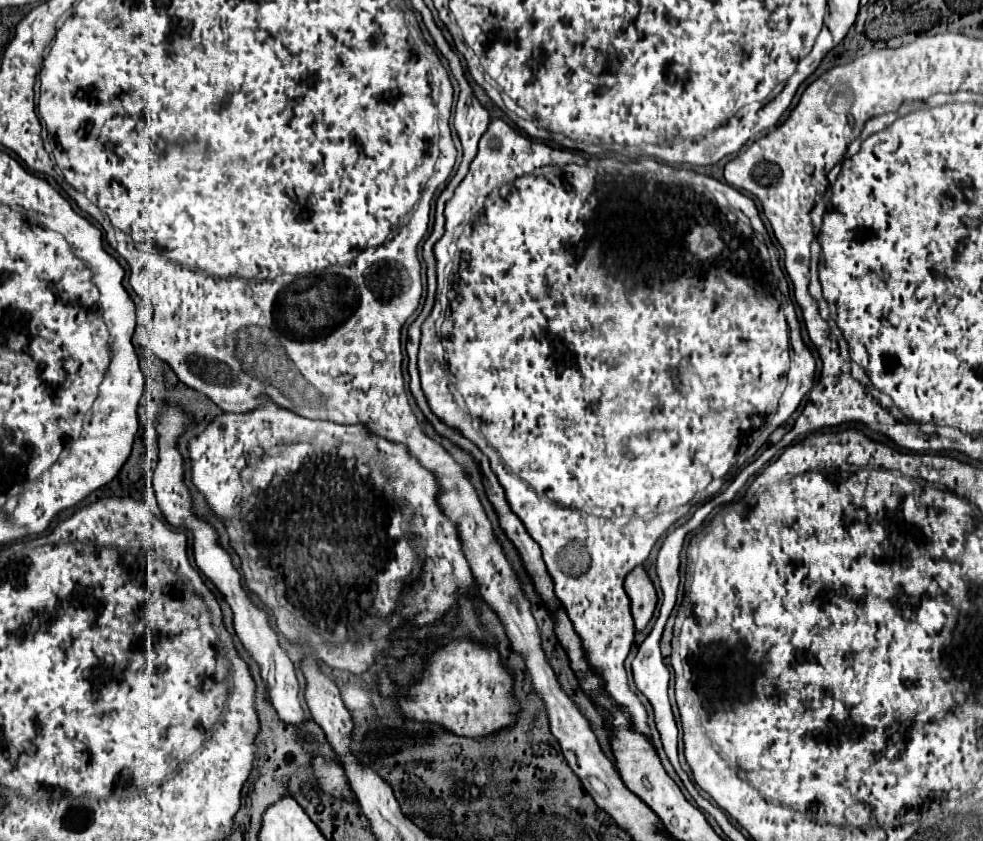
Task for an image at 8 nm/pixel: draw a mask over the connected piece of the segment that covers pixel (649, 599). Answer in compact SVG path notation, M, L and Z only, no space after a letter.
M643 566L635 568L625 578L625 592L631 600L631 614L635 620L635 630L641 632L649 624L657 606L657 594L655 594L653 582L649 580Z

